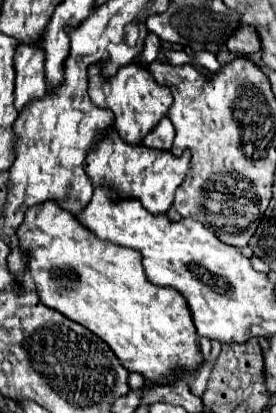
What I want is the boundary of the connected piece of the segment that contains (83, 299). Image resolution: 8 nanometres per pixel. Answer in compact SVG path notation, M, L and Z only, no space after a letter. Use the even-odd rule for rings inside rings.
M51 200L31 206L25 212L23 224L17 228L17 238L19 248L29 256L29 272L35 280L41 302L101 336L101 340L111 346L129 372L143 374L147 382L159 384L161 380L161 384L165 384L173 378L173 372L179 372L181 368L197 370L197 366L203 362L199 344L195 340L191 312L183 296L173 288L155 288L155 284L147 284L147 276L143 276L143 264L139 264L139 260L143 260L139 252L95 238L75 220L71 212L61 210L57 202Z

